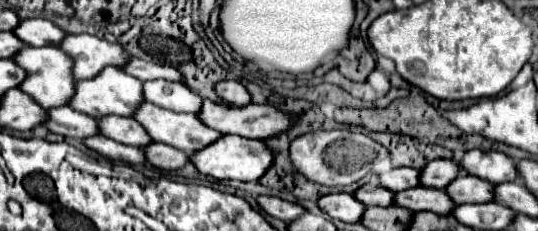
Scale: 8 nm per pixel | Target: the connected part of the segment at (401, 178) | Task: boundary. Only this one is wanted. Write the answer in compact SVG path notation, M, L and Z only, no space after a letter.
M393 168L391 172L385 172L379 176L381 184L393 192L409 190L419 186L419 170L415 168Z

